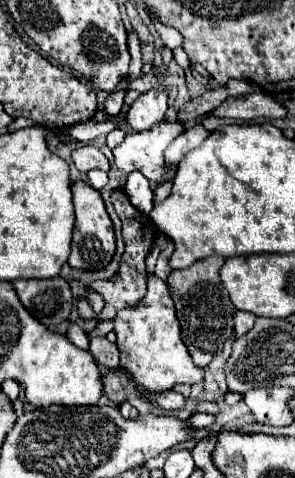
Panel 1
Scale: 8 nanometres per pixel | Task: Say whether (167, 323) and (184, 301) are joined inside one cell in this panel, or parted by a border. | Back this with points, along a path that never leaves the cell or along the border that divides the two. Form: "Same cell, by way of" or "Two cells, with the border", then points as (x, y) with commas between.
Two cells, with the border (167, 281), (173, 302), (175, 303), (183, 342), (187, 346), (191, 358), (195, 360), (196, 367), (204, 369)

